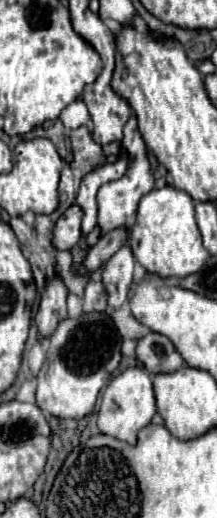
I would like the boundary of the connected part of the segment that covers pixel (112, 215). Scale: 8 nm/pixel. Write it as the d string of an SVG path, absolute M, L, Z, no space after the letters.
M134 114L130 116L130 120L128 120L126 126L124 126L122 146L124 146L124 150L132 156L132 164L130 164L128 172L126 172L120 180L102 184L100 190L98 190L98 228L100 228L102 236L104 236L106 232L118 228L118 226L128 224L130 220L126 220L126 218L134 218L140 198L154 188L154 178L152 178L150 164L148 164L148 158L146 158L146 144L144 144L144 140L142 140L140 132L138 132L138 122L136 122L136 116L134 116Z

